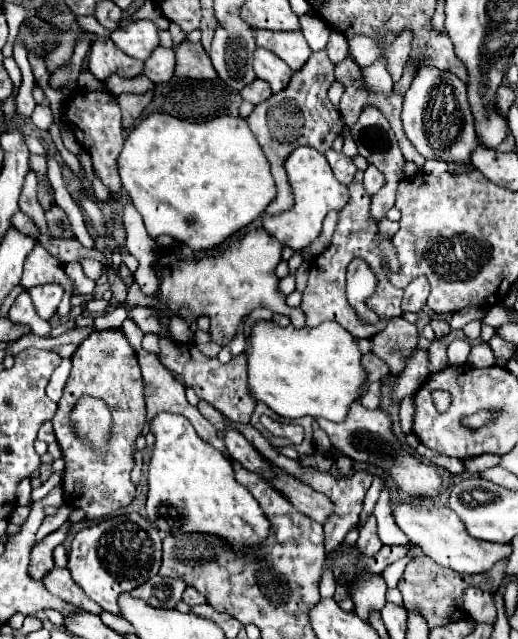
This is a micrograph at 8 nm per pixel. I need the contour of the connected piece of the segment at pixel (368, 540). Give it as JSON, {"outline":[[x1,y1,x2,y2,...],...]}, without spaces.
{"outline":[[368,516,366,522,358,524,358,530,360,530,360,538,356,542,358,550,362,554,366,554,366,556,376,554,382,548,382,542,380,542,380,538,376,534,376,518,374,516]]}

